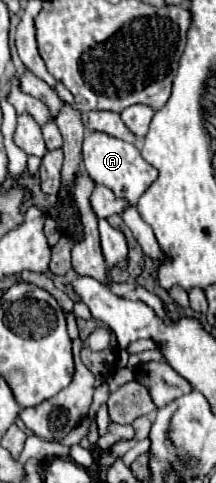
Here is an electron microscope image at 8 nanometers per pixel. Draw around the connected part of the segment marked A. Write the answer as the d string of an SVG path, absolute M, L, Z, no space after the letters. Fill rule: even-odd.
M104 132L86 134L86 138L82 142L82 154L84 154L86 172L90 174L90 178L96 184L108 186L116 196L130 200L130 204L134 204L134 206L136 206L138 198L144 194L144 190L158 178L158 170L142 158L140 150L134 144L118 140Z

